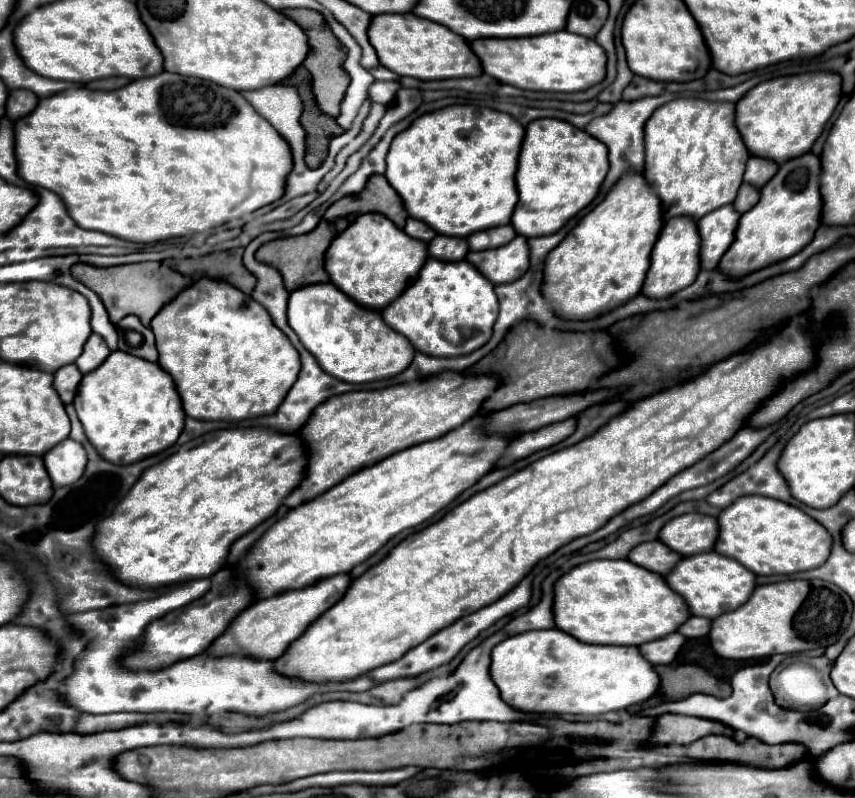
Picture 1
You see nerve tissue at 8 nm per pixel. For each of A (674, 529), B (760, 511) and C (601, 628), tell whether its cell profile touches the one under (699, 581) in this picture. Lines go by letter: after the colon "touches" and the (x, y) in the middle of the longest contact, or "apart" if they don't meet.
A: touches (697, 554)
B: touches (735, 561)
C: touches (677, 594)

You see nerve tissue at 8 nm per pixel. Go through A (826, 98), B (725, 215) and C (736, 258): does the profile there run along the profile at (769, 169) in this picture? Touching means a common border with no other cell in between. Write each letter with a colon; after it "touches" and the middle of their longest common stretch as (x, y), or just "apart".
A: touches (766, 158)
B: apart
C: touches (770, 179)

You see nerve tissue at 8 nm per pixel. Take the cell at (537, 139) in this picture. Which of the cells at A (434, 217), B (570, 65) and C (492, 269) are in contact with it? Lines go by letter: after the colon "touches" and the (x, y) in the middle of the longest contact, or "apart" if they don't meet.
A: touches (515, 174)
B: apart
C: touches (523, 236)

